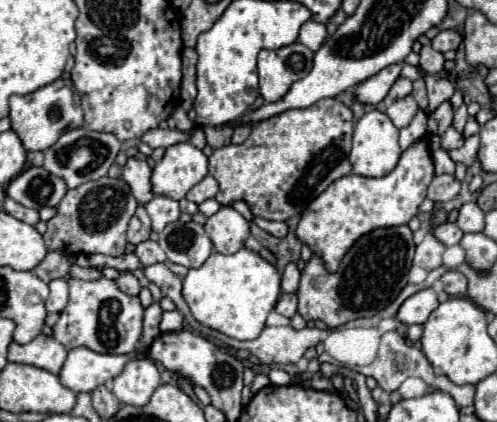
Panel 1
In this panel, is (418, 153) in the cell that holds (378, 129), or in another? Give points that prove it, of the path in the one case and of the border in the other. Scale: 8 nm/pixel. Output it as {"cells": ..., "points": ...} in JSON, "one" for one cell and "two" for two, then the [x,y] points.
{"cells":"two","points":[[351,173],[361,175],[362,177],[384,177],[384,175],[388,175],[390,171],[394,170],[394,167],[396,167],[400,160],[402,150]]}

